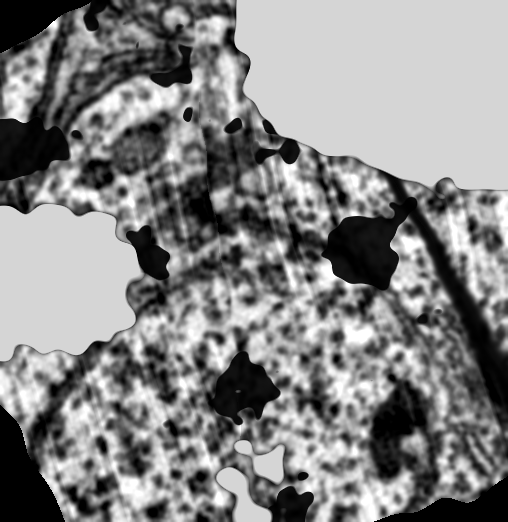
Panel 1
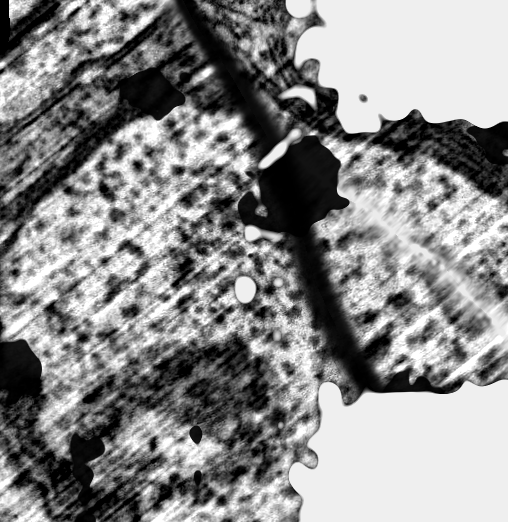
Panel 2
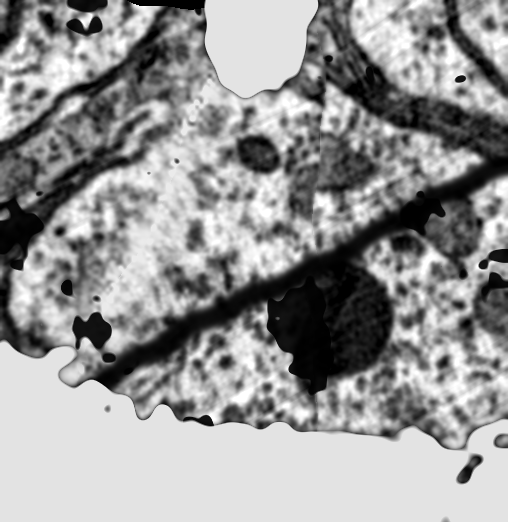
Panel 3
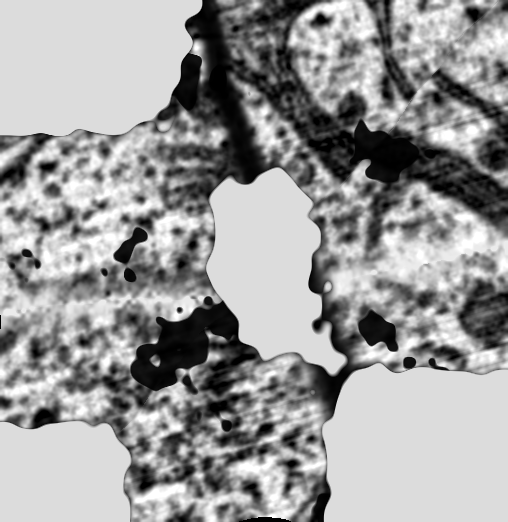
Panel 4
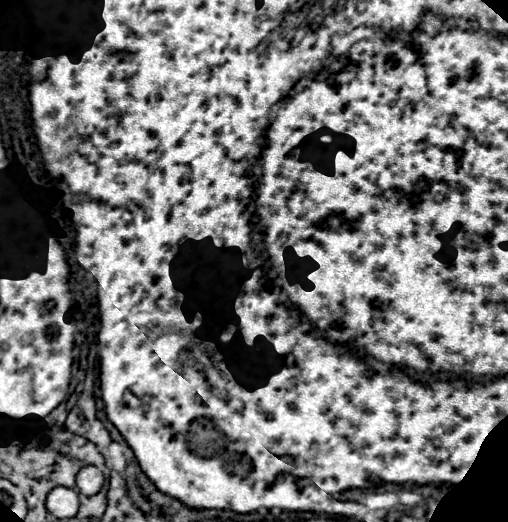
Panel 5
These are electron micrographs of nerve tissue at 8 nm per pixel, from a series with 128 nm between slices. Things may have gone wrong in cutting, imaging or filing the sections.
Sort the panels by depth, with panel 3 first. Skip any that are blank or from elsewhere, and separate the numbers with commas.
3, 2, 4, 5, 1

